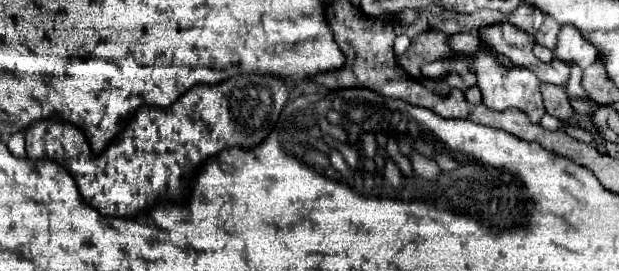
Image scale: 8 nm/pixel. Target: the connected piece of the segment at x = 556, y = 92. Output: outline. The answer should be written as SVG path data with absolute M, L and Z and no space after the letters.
M541 84L541 94L543 94L543 102L545 102L545 110L547 114L565 120L567 116L571 116L573 108L569 106L567 94L561 86L553 86L553 84Z

